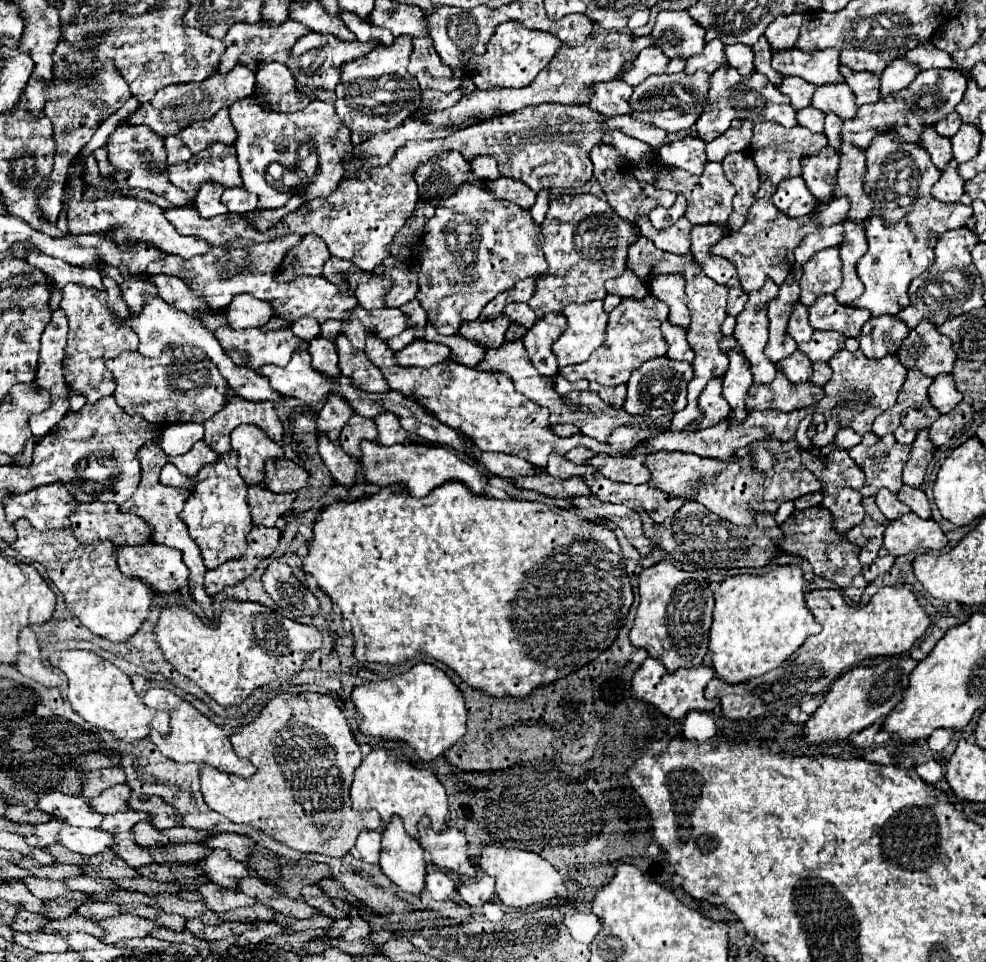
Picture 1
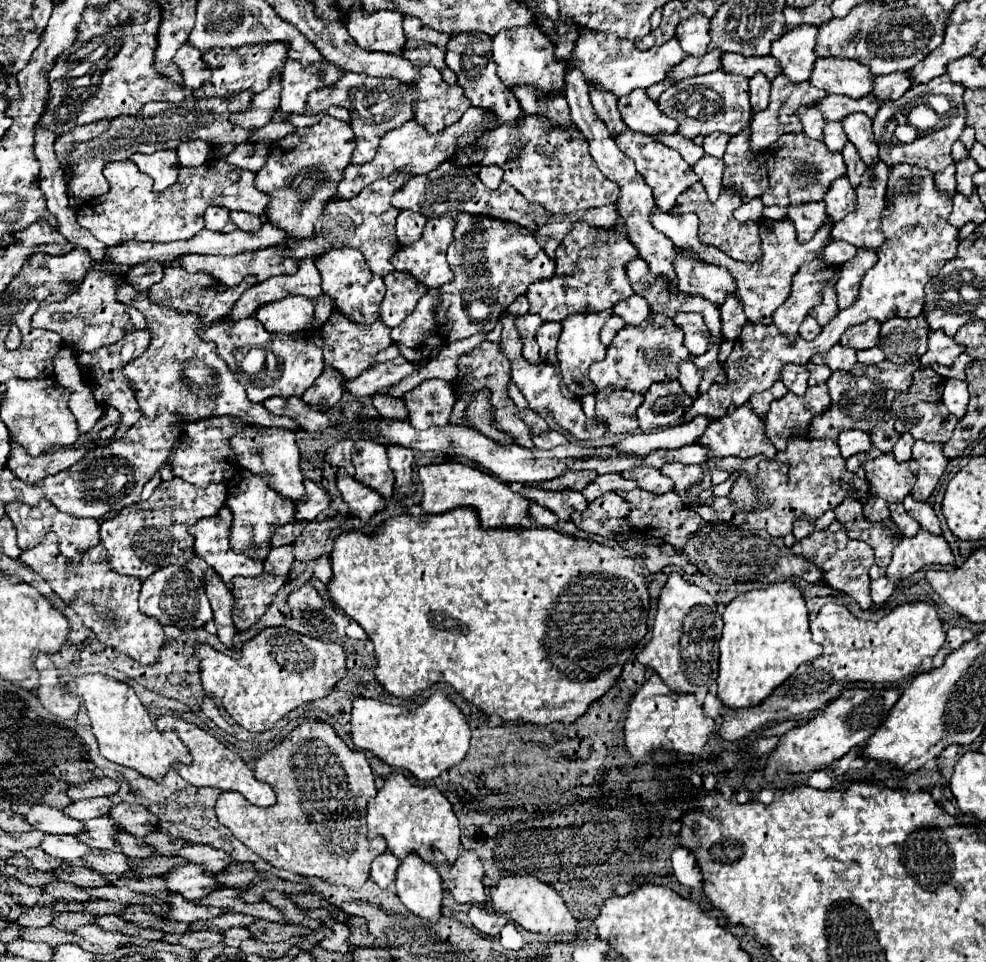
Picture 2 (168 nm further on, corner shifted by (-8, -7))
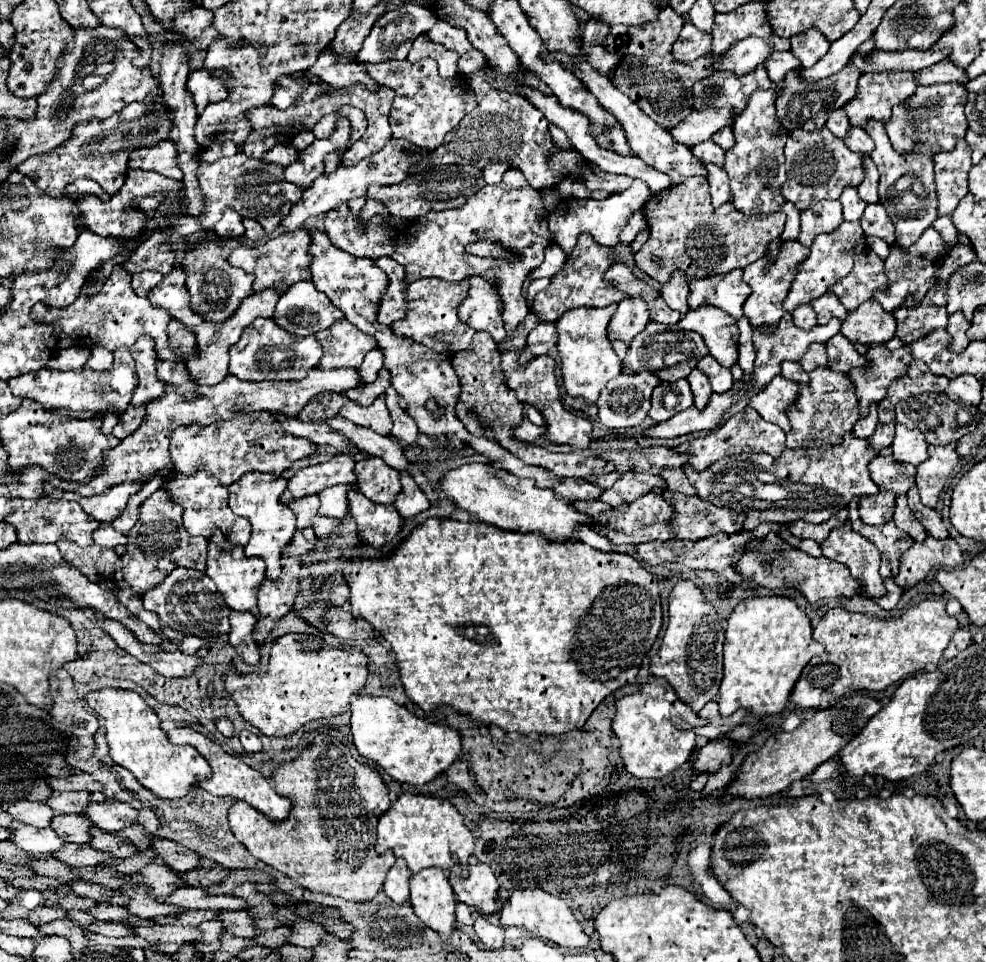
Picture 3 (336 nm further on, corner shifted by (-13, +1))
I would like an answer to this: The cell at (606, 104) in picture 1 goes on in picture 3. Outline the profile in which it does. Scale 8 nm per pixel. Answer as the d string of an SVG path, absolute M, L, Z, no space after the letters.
M706 108L700 112L692 112L678 128L672 128L670 134L674 140L696 146L700 142L710 140L718 130L734 124L734 110L730 108Z

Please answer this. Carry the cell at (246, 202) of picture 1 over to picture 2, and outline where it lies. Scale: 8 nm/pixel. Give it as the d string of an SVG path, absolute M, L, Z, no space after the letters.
M229 212L229 216L235 222L235 226L243 232L257 232L263 226L261 218L251 212Z

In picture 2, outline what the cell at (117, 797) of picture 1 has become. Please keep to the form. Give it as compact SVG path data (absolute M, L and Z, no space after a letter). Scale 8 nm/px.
M91 798L91 800L83 800L83 802L73 802L71 806L65 808L65 812L73 818L79 818L79 820L91 820L91 818L99 818L99 816L105 816L109 814L109 810L113 808L113 802L111 798Z

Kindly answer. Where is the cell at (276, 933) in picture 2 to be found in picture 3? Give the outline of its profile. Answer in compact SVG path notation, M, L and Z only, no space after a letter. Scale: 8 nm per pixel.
M236 910L236 912L222 912L218 920L224 924L226 932L242 938L252 938L258 928L252 924L252 918L248 916L246 910Z

